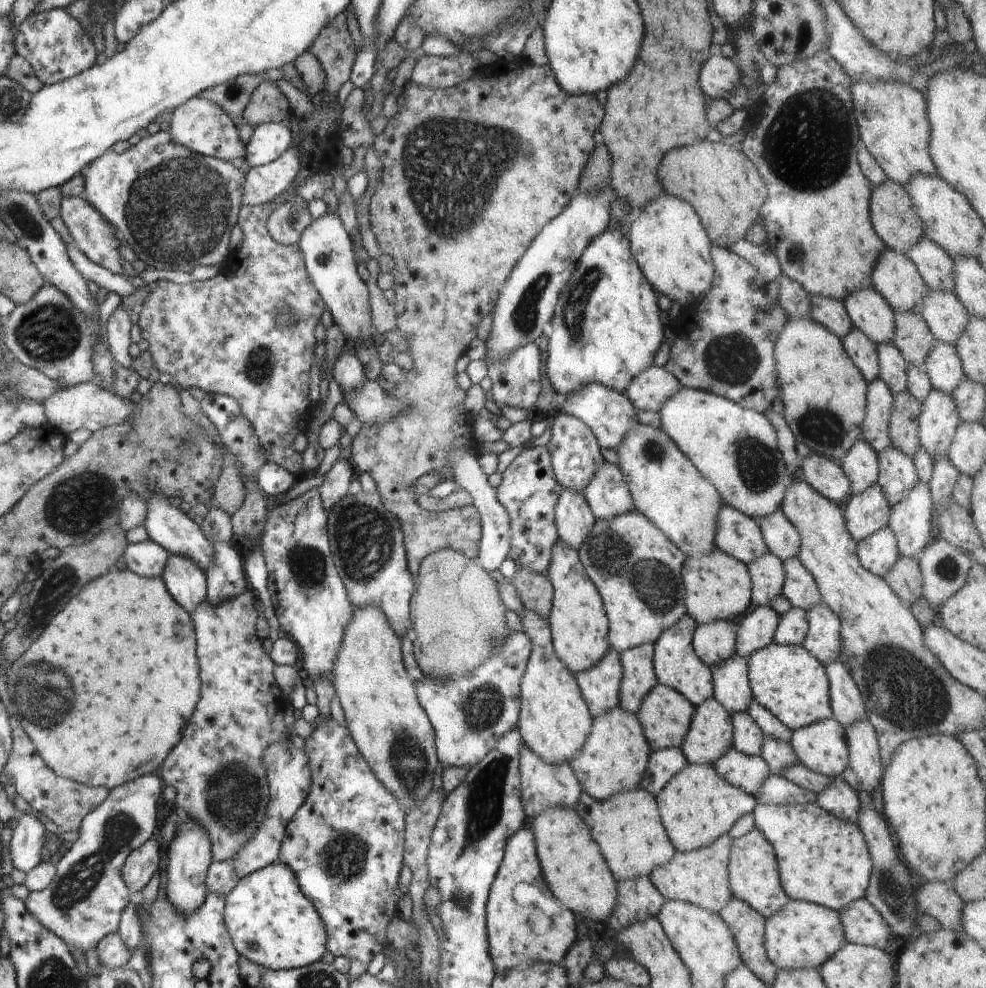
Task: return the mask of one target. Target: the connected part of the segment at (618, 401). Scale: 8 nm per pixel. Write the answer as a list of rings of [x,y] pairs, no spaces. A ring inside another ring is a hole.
[[[588,384],[568,398],[562,397],[563,412],[579,418],[596,436],[602,448],[617,450],[620,442],[628,436],[630,428],[638,424],[637,409],[631,400],[621,392],[610,390],[600,384]]]

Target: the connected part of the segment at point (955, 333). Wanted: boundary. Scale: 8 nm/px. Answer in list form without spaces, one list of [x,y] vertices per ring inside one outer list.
[[[931,289],[923,299],[920,315],[927,323],[936,343],[950,345],[956,345],[970,318],[954,292]]]

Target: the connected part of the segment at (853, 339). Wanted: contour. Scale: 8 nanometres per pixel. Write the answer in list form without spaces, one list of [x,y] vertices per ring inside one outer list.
[[[853,327],[841,342],[867,384],[879,377],[877,346],[868,339],[868,336]]]

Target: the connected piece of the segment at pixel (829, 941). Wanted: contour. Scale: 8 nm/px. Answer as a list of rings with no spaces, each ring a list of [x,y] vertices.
[[[789,900],[782,910],[765,920],[764,939],[768,959],[777,969],[817,969],[847,943],[837,911],[800,900]]]

